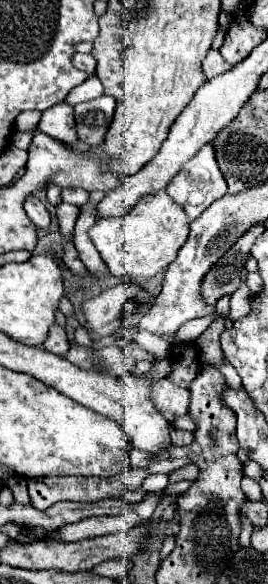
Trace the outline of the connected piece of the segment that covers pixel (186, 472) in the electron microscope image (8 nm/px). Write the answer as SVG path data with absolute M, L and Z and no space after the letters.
M189 463L186 466L170 473L169 483L176 483L182 480L195 481L199 472L200 470L196 465Z

